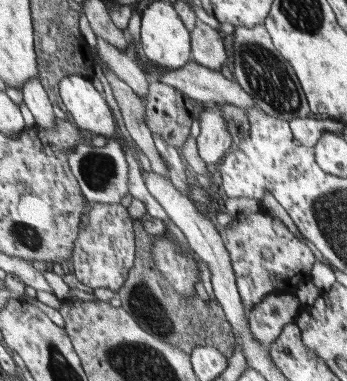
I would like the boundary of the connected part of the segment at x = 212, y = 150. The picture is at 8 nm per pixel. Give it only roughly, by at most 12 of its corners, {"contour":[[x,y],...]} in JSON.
{"contour":[[222,108],[199,112],[199,154],[221,165],[234,138]]}

